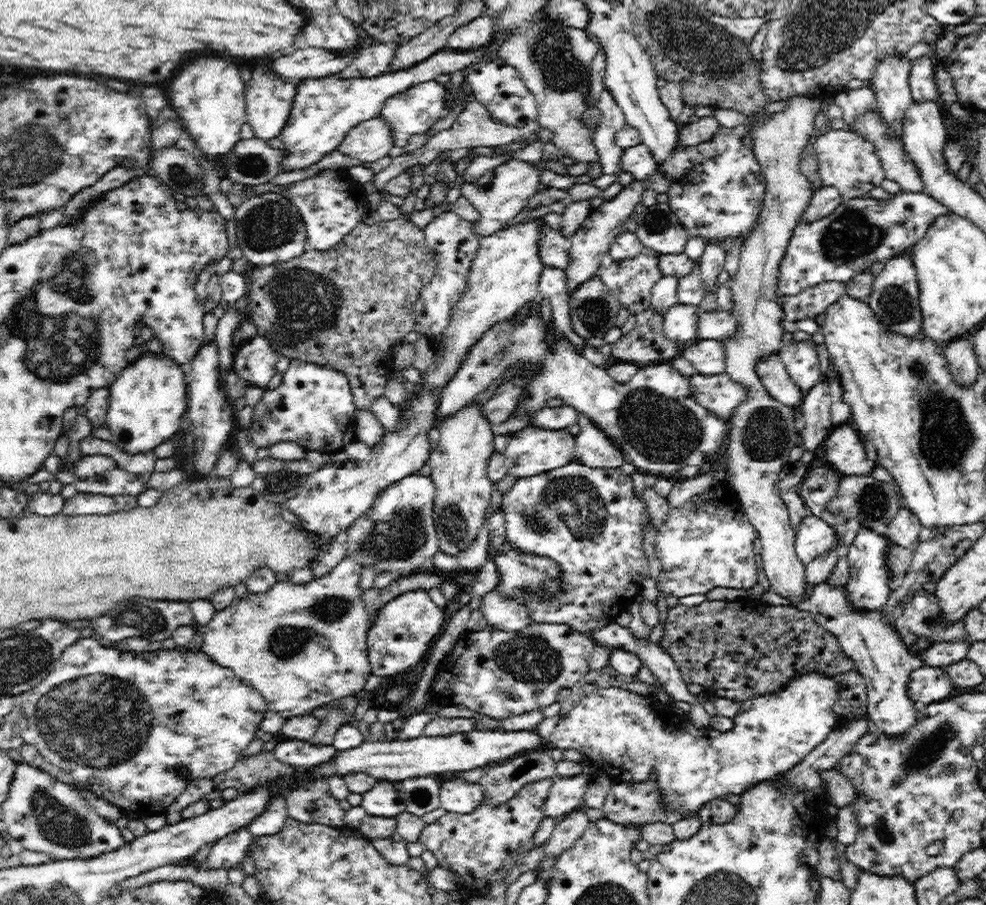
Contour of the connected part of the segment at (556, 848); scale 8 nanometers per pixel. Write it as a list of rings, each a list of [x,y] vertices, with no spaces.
[[[576,810],[556,821],[552,836],[545,844],[544,855],[559,856],[564,850],[572,848],[574,842],[580,838],[588,826],[590,819],[584,810]]]

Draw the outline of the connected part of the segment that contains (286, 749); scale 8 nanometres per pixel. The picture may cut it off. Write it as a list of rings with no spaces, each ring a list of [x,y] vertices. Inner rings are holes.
[[[294,739],[280,740],[276,744],[274,755],[280,763],[288,764],[292,768],[305,768],[329,762],[334,758],[334,745],[316,746],[309,741]]]

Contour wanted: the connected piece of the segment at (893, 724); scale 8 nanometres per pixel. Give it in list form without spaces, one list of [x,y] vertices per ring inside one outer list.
[[[827,580],[816,584],[807,601],[802,604],[825,630],[839,638],[840,647],[854,661],[855,669],[864,677],[868,701],[867,717],[873,720],[880,731],[888,735],[904,734],[916,722],[917,712],[923,703],[909,700],[907,693],[909,678],[922,666],[920,660],[912,655],[895,627],[884,621],[882,611],[860,614],[848,605],[845,588],[832,586]]]

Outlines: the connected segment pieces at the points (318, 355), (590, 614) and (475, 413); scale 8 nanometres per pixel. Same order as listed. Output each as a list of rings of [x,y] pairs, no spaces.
[[[400,216],[394,220],[384,220],[373,225],[360,223],[355,226],[351,234],[348,234],[342,244],[336,246],[334,249],[321,252],[318,250],[306,250],[302,256],[294,258],[288,262],[283,262],[281,266],[256,266],[252,274],[250,274],[250,281],[248,281],[248,307],[246,314],[257,327],[259,334],[265,335],[280,356],[285,355],[290,359],[302,360],[312,364],[320,365],[321,367],[330,367],[334,370],[344,373],[352,387],[353,402],[356,405],[356,410],[369,409],[372,401],[375,398],[382,397],[385,386],[388,384],[391,374],[393,373],[393,359],[391,358],[391,350],[394,345],[398,345],[404,341],[404,337],[409,332],[414,330],[415,319],[412,316],[414,306],[420,292],[426,284],[430,282],[435,270],[437,269],[437,262],[433,260],[435,257],[432,250],[429,250],[425,241],[424,230],[416,226],[412,221]]]
[[[576,461],[570,462],[562,468],[550,470],[544,474],[536,474],[534,478],[522,478],[503,495],[501,510],[504,512],[506,519],[506,536],[508,543],[512,549],[526,553],[526,555],[534,555],[536,557],[545,557],[550,561],[556,562],[559,568],[559,582],[561,582],[561,590],[559,594],[544,595],[544,593],[532,594],[523,598],[523,603],[529,610],[530,619],[534,623],[555,623],[566,624],[574,631],[588,635],[596,633],[611,623],[614,624],[616,619],[629,610],[628,604],[632,604],[630,600],[634,600],[634,592],[640,590],[644,576],[648,576],[648,560],[645,557],[643,545],[643,522],[648,516],[647,506],[645,501],[639,496],[636,496],[632,488],[632,478],[630,475],[625,475],[620,468],[594,468],[587,467]]]
[[[482,403],[464,405],[446,416],[438,425],[440,440],[433,446],[436,452],[430,454],[429,478],[436,486],[434,500],[434,521],[440,540],[440,551],[457,557],[469,544],[476,540],[476,534],[485,523],[485,511],[491,506],[495,483],[488,476],[488,460],[494,454],[494,432],[488,418],[484,417]]]

